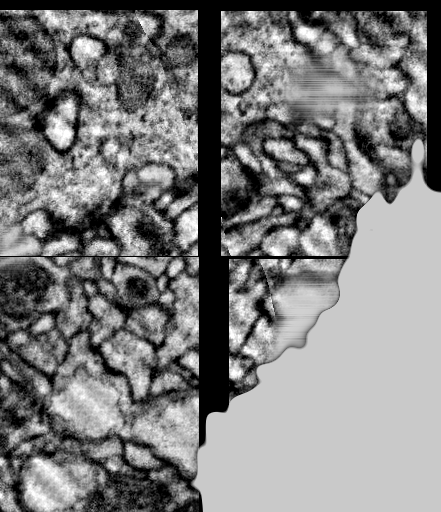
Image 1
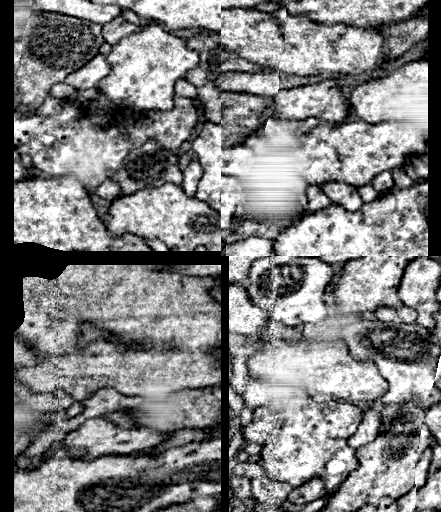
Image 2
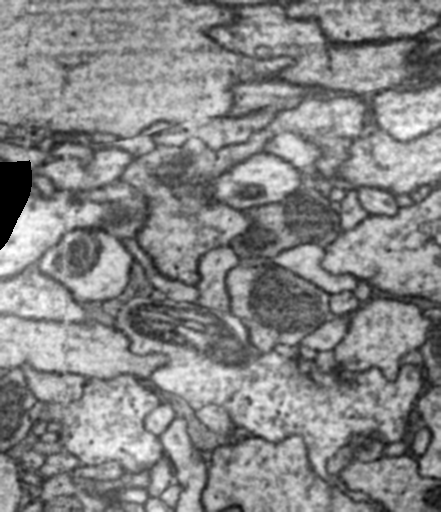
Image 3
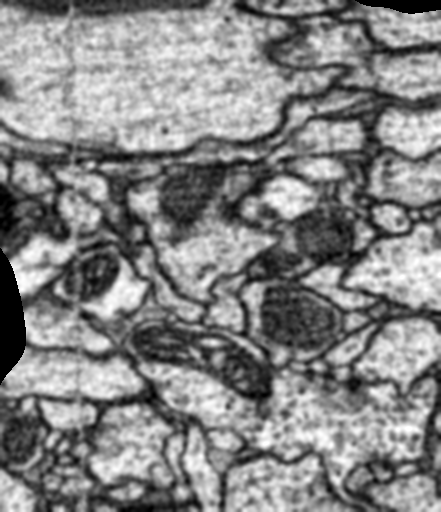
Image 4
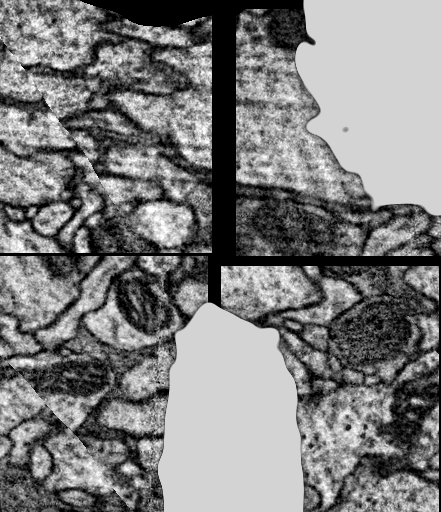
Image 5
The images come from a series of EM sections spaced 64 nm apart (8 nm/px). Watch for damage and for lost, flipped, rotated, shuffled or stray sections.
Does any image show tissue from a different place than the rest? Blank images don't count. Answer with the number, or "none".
1

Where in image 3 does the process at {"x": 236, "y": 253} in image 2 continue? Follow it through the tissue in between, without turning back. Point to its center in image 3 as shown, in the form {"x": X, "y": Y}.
{"x": 305, "y": 260}

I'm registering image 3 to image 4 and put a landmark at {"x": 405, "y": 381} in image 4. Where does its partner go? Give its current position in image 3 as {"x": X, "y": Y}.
{"x": 391, "y": 364}

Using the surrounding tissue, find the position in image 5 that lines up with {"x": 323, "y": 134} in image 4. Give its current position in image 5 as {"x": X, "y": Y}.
{"x": 141, "y": 160}

